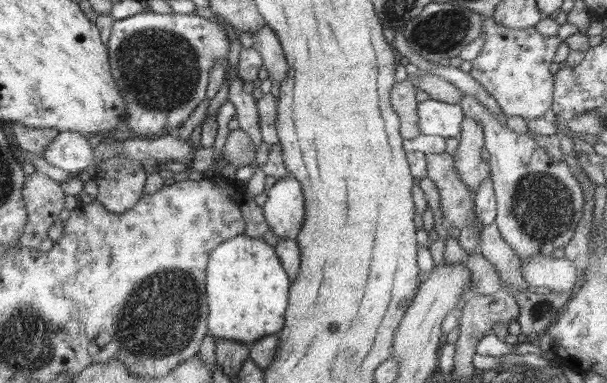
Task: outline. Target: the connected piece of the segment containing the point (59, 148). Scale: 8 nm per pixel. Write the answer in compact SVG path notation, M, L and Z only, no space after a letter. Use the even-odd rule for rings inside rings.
M75 131L59 132L45 148L42 158L73 175L85 170L89 172L95 163L93 149L96 143Z

